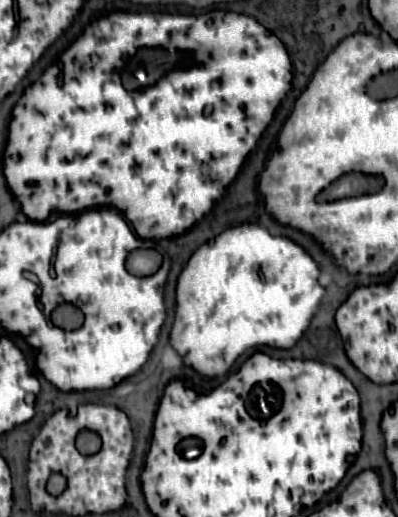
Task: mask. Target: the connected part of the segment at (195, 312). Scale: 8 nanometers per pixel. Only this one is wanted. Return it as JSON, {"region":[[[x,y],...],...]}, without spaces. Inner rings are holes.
{"region":[[[254,223],[226,229],[216,239],[204,243],[180,273],[176,289],[176,319],[170,343],[184,363],[204,377],[224,375],[250,347],[268,345],[274,349],[290,349],[308,329],[310,319],[326,293],[326,289],[318,283],[318,275],[318,263],[296,241],[270,235],[268,229]]]}

